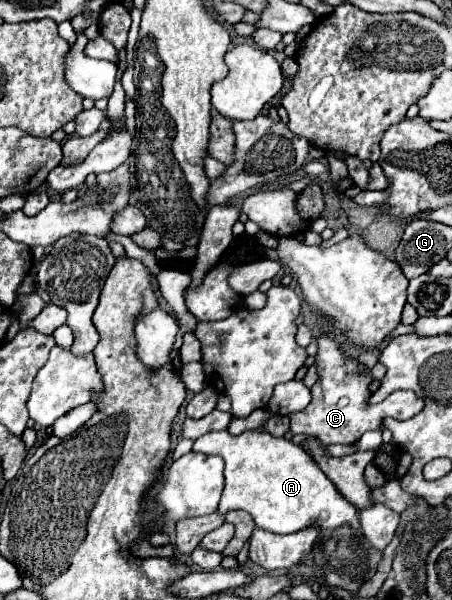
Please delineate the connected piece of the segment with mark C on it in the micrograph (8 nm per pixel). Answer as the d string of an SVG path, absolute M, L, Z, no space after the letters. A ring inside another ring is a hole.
M320 334L316 338L318 342L318 354L316 354L316 370L318 370L318 380L312 386L312 402L290 416L290 430L294 434L308 434L318 438L322 444L354 444L360 440L360 436L368 430L378 430L382 426L382 420L392 416L398 420L410 418L406 412L416 416L424 408L424 400L418 398L410 390L396 390L390 394L390 400L384 400L382 404L370 406L370 382L372 374L370 370L358 362L352 360L342 350L342 344L332 336L332 334Z

